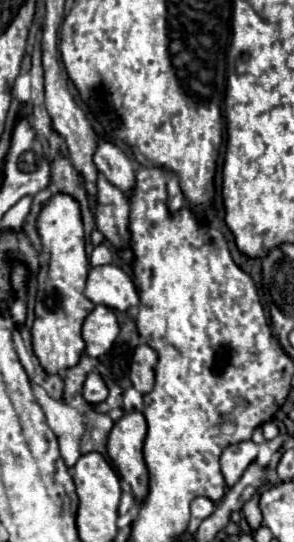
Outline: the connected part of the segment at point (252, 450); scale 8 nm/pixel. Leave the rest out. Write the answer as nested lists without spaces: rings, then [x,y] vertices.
[[[252,440],[234,444],[222,452],[220,466],[222,466],[222,476],[224,476],[224,482],[228,488],[232,488],[240,480],[240,476],[248,468],[250,460],[254,460],[256,456],[258,456],[258,446]]]

